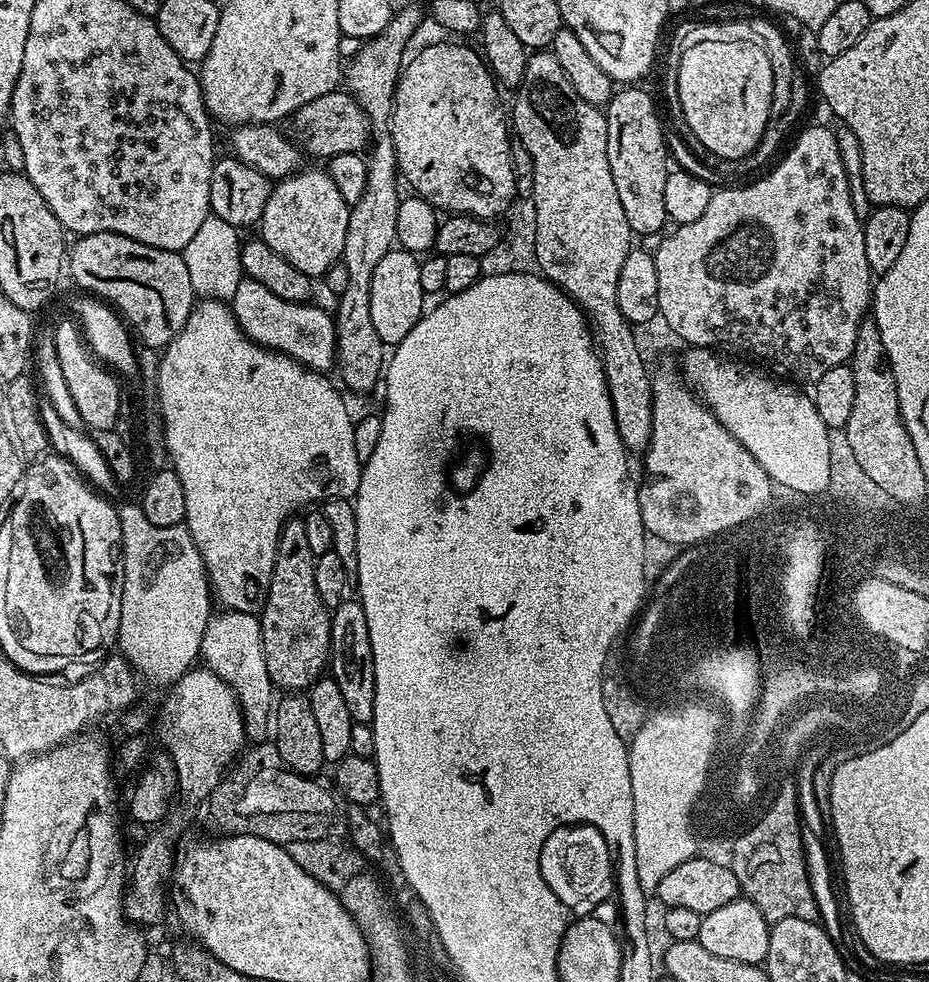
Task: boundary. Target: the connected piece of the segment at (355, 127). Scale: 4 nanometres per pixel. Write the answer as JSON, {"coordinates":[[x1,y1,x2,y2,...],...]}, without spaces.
{"coordinates":[[344,90,330,94,322,94,322,98,314,98,314,102,306,102,290,117,292,132,290,136,298,145,301,153,321,156,327,162,334,154,363,153,370,144,370,125,368,115,358,106,355,96]]}

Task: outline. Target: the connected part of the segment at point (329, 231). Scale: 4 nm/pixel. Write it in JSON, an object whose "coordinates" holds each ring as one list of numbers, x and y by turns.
{"coordinates":[[323,167,308,168,275,181,266,210,262,210,258,236,290,266,313,278,323,277,344,255,350,205,338,194,338,186]]}

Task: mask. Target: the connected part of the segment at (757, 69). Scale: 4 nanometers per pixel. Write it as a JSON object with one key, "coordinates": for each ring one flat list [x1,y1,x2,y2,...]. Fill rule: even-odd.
{"coordinates":[[749,40,692,46,682,54,677,86,686,122,706,150,724,160,740,159,760,144,772,116,772,71,761,48]]}

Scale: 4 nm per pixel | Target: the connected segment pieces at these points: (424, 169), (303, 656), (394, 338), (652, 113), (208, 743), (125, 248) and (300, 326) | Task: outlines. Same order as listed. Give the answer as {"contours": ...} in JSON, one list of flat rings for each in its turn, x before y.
{"contours":[[[456,42,460,44,428,44,424,49,421,50,420,53,417,54,416,57,409,59,407,63,403,65,402,71,400,73,400,78,396,82,396,97,394,98,394,102,392,103,392,141,394,142,394,150,396,151,396,167,398,169,399,175,402,177,403,183,404,180,409,184,411,191,415,193,417,196,421,196,423,200,426,202,430,202,433,208,439,210,444,214,463,214,466,216,476,216,480,220,486,220,489,222,495,221,497,218,495,216,502,217,512,208,514,201,517,199,517,189,516,189,516,176,515,176,515,168,512,165,511,160,511,144,512,140,510,139,510,120,506,115,506,108,500,105,500,92,501,89,498,87,498,81,495,76,492,74,491,68,488,67,483,55,479,51,476,52,472,48,467,48,464,45,464,42]],[[289,518,282,526,280,537,276,543,274,570,268,587,268,597,260,609,258,617,264,639,266,670,277,689,288,694,300,694,312,687,312,684,325,675,330,664,332,650,332,618,330,609,318,598,318,586,314,586,314,566,316,555,310,550,306,539,306,526,303,519]],[[403,250,388,252,386,258,382,258,382,262,378,262,378,267,374,269,374,278,370,282,370,318,374,322,374,330,378,330,378,338,382,338,384,345,400,344,402,338,406,338,406,334,410,334,410,330,414,330,414,326,426,311,424,300,426,300,426,294,422,290,420,280,420,260,411,252]],[[624,86,613,95,606,105,608,117,608,141,606,154,610,158,610,174,614,174,614,187,618,189,618,199,622,202,622,210,626,214,626,222,630,222,630,230,637,236,664,232,669,223,666,214,665,187,670,171,668,165,668,148,664,145,664,128,660,125,660,116,656,113,656,104,644,86]],[[205,666,189,668,168,691,168,697,160,708,160,732,168,747,167,755,176,769,175,791,184,808,178,809,176,816,169,815,163,823,153,827,156,829,141,842,136,857,133,860,131,857,130,879,126,884,130,892,128,913,142,920,156,920,166,914,166,905,170,900,168,883,178,860,176,839,180,836,180,827,184,820,191,818,196,807,197,811,211,800,214,786,224,779,230,765,240,756,246,744,240,701,227,682,211,669]],[[103,232,102,234,90,234,89,236,79,237,75,241,77,244,71,245,70,251,66,256,66,268,70,273,72,271,72,276,76,279,76,284,85,293,91,294,93,297,97,297,102,301,107,302,119,313,121,317,130,325,131,331,135,333,138,340,145,343,146,346,152,347,157,350,163,350,167,348,168,343,177,336,182,330,182,326,186,326,186,318,190,318,194,307,194,293,192,287,190,286,190,273,186,271,186,262,184,261,183,255,178,252,167,252,166,250,158,250,154,246,146,246,142,242,134,242,134,238,126,238,122,234,114,234,113,232]],[[241,278,230,307,244,334,255,344,286,354,315,372,327,373,336,363,336,321,312,303,286,302,278,294,270,294,262,282]]]}

